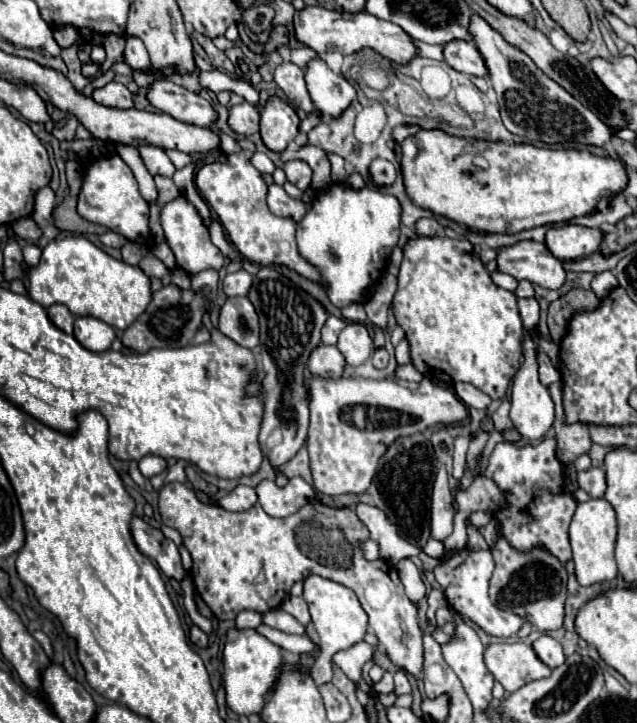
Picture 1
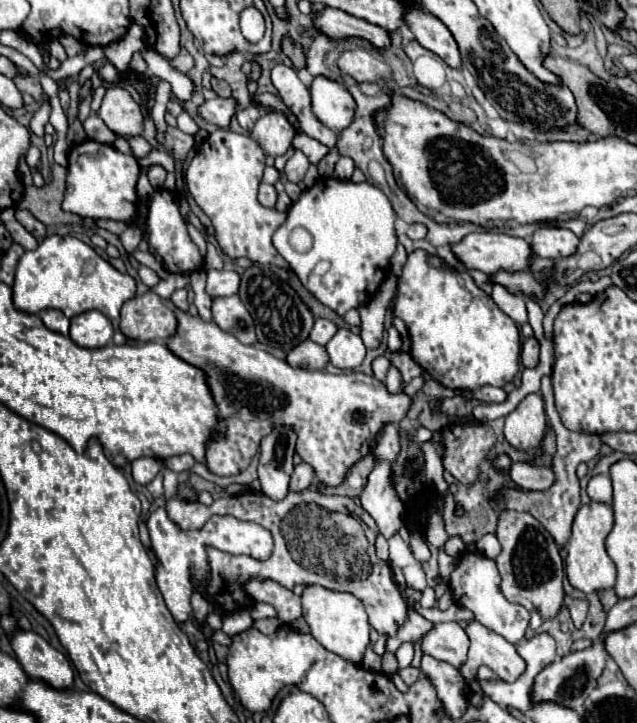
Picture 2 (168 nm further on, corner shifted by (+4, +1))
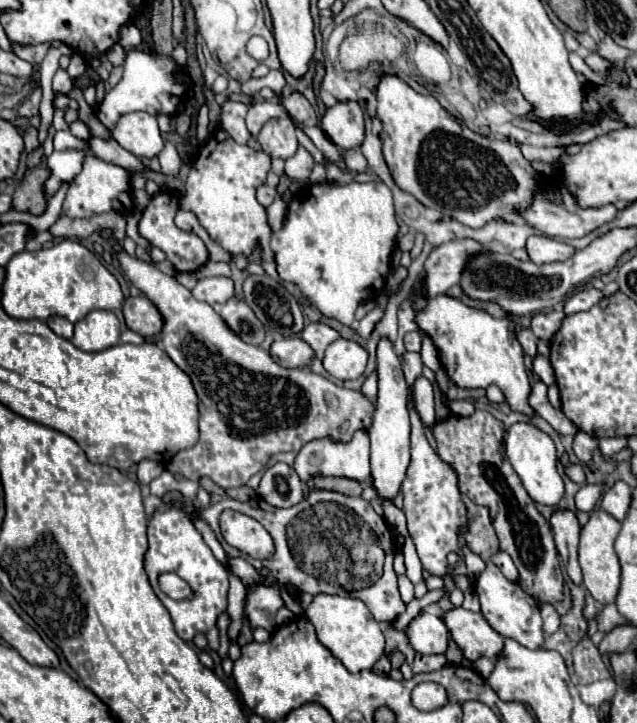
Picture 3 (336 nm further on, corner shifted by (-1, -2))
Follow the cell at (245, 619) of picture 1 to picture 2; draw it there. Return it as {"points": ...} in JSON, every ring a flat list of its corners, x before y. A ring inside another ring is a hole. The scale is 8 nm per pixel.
{"points":[[239,609,239,611,227,613,227,615,223,617,223,633,229,635,229,637,237,635,239,631,249,629,251,625,253,625,253,619,251,619,251,615,249,615,247,609]]}

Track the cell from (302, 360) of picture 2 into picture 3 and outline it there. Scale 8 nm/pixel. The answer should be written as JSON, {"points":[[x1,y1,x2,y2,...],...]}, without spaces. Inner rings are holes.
{"points":[[296,336,274,340,270,346,270,354,284,368,302,368,314,358,312,348,302,338,296,338]]}

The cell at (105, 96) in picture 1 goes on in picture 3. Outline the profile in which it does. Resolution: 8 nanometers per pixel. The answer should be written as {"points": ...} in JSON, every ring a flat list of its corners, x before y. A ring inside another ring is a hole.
{"points":[[146,112,124,114,112,130,112,136,124,150,138,158,154,158,164,148,164,138,156,118]]}

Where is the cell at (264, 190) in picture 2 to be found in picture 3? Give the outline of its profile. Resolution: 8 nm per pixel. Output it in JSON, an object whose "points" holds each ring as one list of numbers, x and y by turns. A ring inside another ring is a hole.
{"points":[[264,184,264,186,258,188,258,194,256,194,256,196,258,196,258,202,266,208,266,206,270,206,270,204,274,202,274,198,276,198,276,190,274,190,274,188,268,188,268,186]]}

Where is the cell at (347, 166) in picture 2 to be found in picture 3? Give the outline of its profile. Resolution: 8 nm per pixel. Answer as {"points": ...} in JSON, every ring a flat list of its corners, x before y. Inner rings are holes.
{"points":[[226,100,226,102,222,104,222,128,224,128,238,144,246,144,246,142,252,138,252,134,248,132,246,124,244,124,246,112,248,112,248,106,242,104,242,102]]}

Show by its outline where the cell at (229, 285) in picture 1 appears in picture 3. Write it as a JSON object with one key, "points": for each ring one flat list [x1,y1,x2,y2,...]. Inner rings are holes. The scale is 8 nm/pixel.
{"points":[[202,278,198,284,192,288,192,294,196,300,216,304,216,302,226,302,228,298,234,296,234,282,230,278]]}

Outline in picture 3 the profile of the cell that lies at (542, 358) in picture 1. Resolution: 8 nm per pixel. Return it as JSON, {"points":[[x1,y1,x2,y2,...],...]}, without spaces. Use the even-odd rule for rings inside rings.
{"points":[[520,328,520,330,516,330,516,338,518,338,518,342,520,342,520,346,522,346,522,350,524,350,526,354,536,356,536,342,538,342,538,338,534,336,532,330]]}

